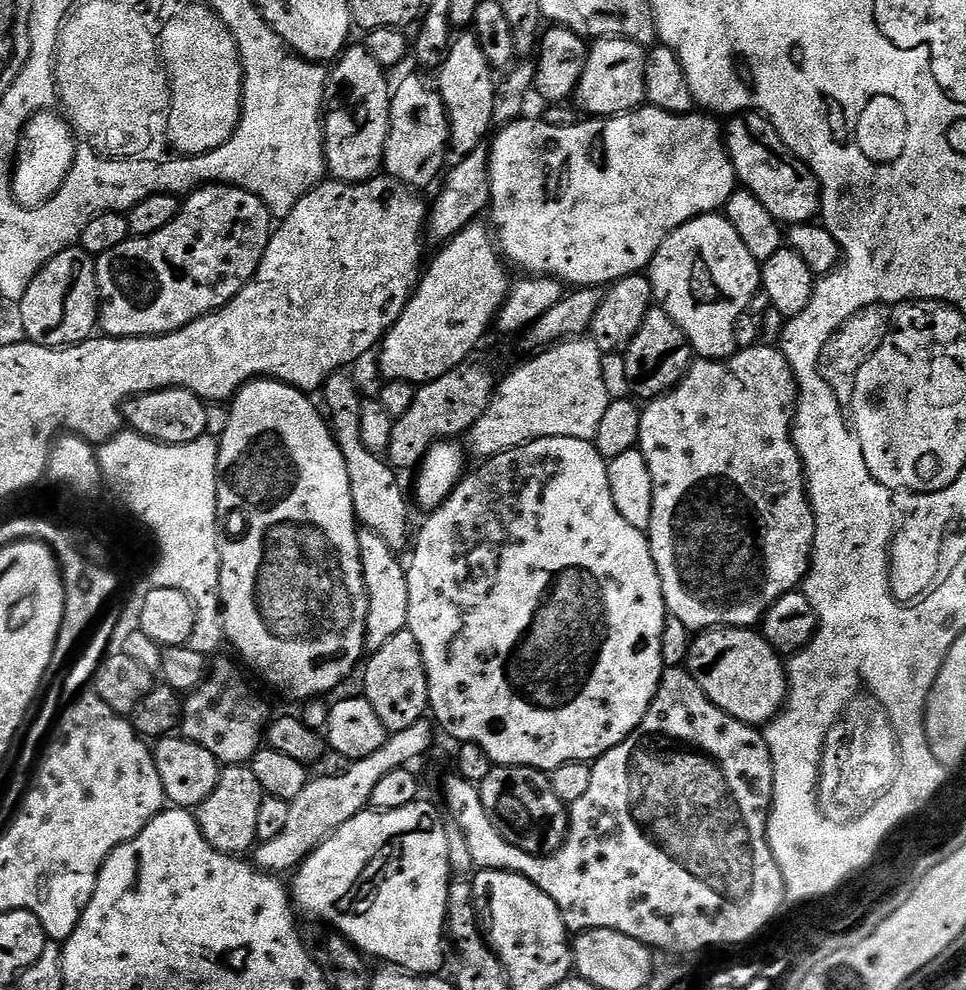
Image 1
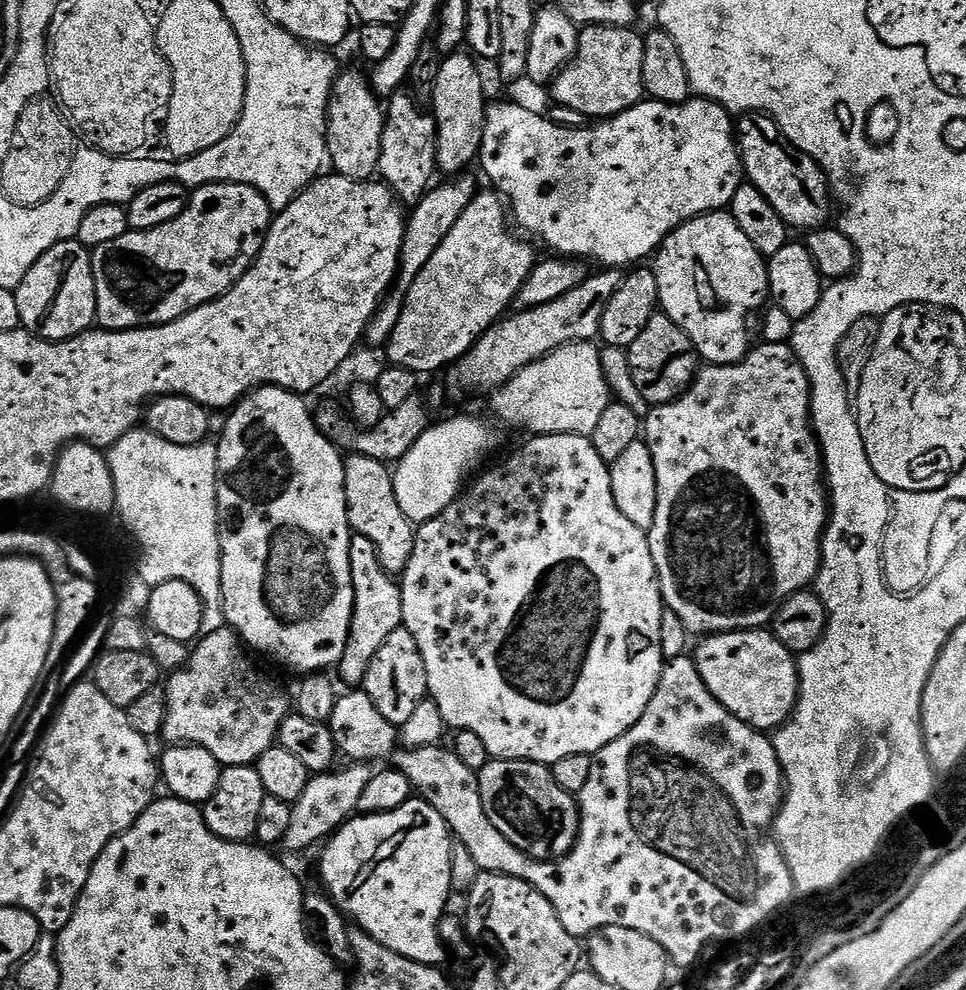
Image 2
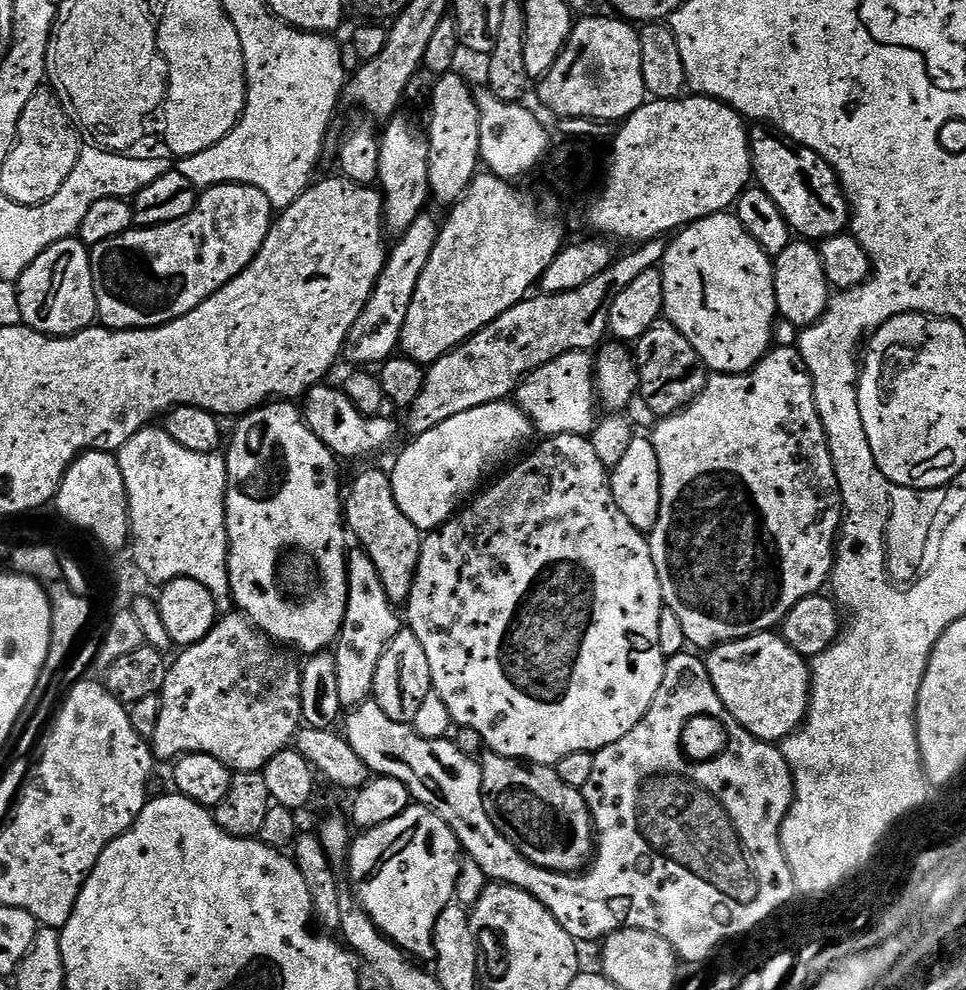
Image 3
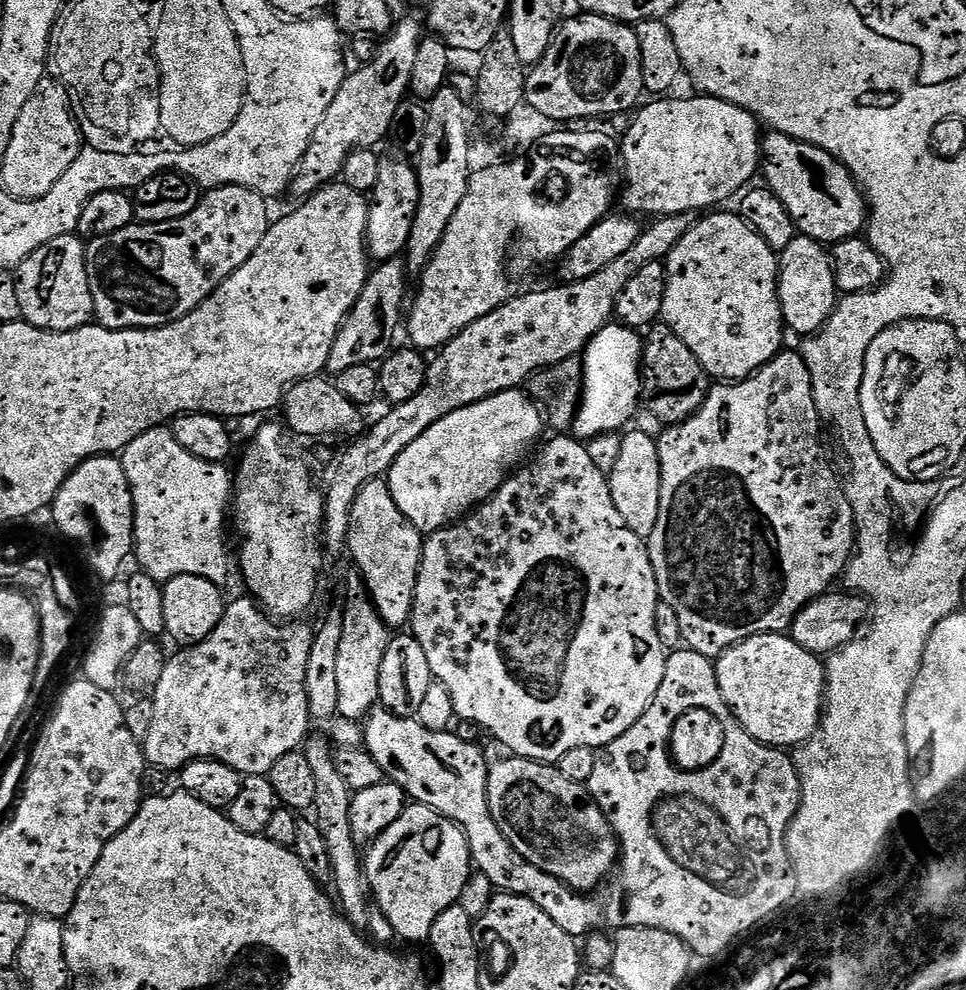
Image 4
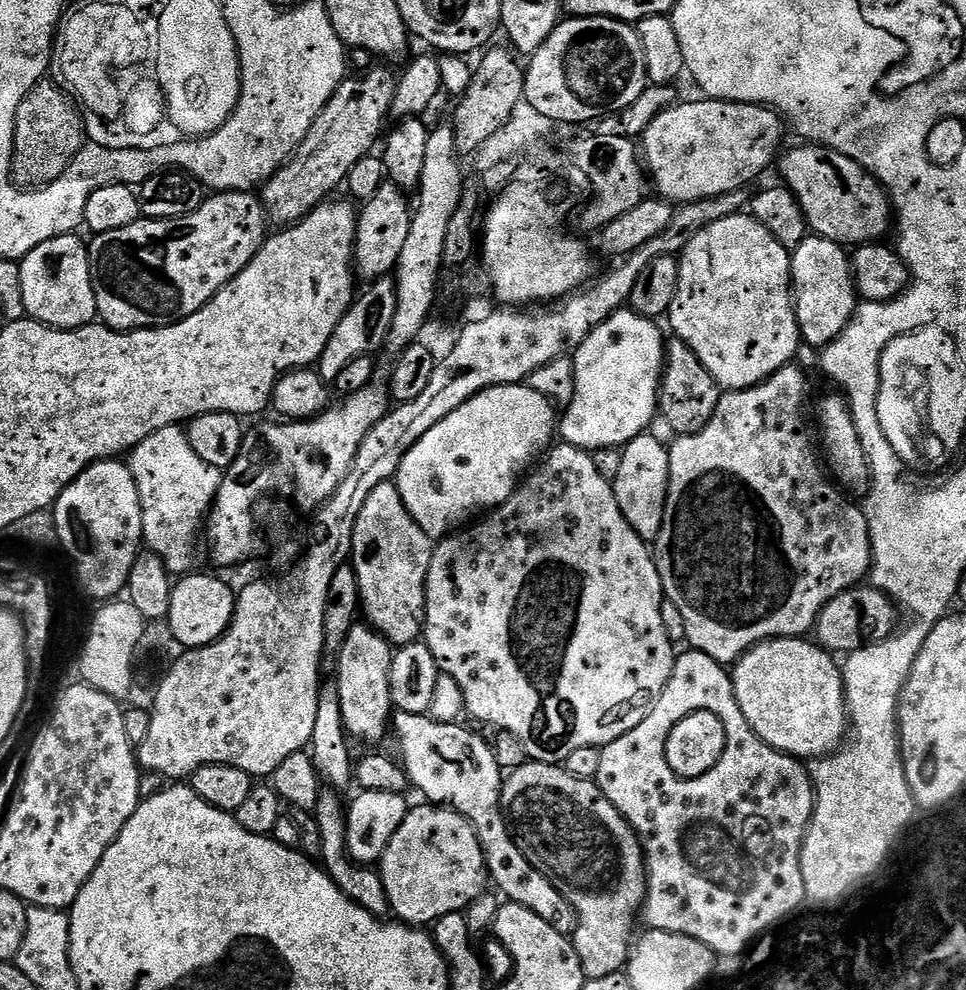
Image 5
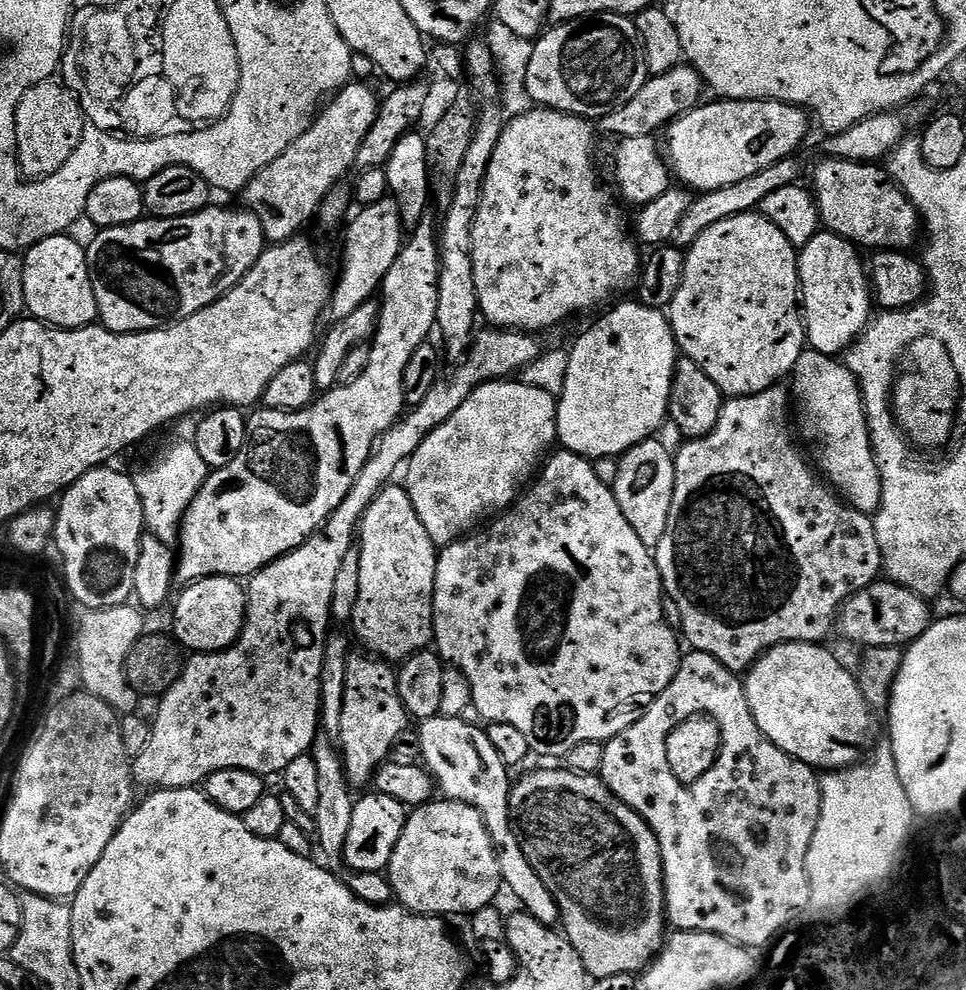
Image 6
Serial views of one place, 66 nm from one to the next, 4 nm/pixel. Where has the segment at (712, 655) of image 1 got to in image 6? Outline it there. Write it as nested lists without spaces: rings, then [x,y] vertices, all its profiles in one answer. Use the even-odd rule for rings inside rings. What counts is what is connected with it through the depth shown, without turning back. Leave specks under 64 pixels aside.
[[[823,643],[779,644],[777,648],[771,648],[756,659],[743,677],[744,693],[750,702],[750,714],[754,714],[754,722],[758,722],[758,730],[762,730],[774,746],[817,770],[852,768],[861,763],[869,751],[873,709],[864,697],[859,679],[853,673],[851,676],[843,662],[824,647],[828,646]]]

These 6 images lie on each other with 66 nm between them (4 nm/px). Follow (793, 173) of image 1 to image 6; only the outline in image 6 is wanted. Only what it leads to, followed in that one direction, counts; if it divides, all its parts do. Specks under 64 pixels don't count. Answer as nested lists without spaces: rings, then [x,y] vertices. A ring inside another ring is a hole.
[[[824,158],[812,176],[810,188],[816,197],[821,225],[861,249],[903,252],[911,249],[916,231],[921,231],[919,212],[879,163],[859,164],[853,160]]]

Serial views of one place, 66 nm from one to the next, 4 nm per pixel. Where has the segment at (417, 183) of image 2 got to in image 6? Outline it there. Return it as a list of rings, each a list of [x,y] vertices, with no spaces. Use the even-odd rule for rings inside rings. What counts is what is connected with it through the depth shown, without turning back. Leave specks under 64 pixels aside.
[[[385,198],[373,204],[363,205],[359,211],[357,216],[355,213],[351,217],[350,223],[343,233],[343,236],[345,235],[344,257],[340,260],[340,277],[338,275],[335,277],[330,301],[330,316],[332,312],[331,319],[333,321],[346,318],[346,314],[354,314],[354,310],[358,310],[358,306],[373,299],[383,289],[386,274],[390,274],[390,266],[394,266],[394,258],[398,258],[406,239],[406,229],[400,221],[399,208],[393,199]]]

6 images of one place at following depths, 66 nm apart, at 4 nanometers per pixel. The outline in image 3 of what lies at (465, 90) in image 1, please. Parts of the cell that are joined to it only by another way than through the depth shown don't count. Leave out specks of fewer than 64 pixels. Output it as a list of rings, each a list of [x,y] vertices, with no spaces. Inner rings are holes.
[[[456,70],[447,72],[433,83],[431,109],[426,116],[426,121],[428,120],[426,135],[430,146],[430,196],[435,203],[437,200],[438,203],[445,204],[445,206],[451,206],[457,200],[462,199],[482,164],[480,159],[480,111],[476,105],[476,94],[473,85],[468,85],[458,73],[459,71]]]

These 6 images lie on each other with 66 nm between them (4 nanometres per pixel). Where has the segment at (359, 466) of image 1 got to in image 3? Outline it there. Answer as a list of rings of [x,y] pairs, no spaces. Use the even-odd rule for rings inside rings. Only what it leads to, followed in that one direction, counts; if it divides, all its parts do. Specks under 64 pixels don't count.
[[[376,468],[358,473],[348,492],[348,500],[346,496],[343,501],[342,511],[347,531],[356,535],[355,543],[363,548],[370,562],[374,562],[374,570],[378,570],[386,598],[390,598],[394,605],[407,605],[416,577],[422,533],[414,526],[414,522],[410,522],[410,518],[406,518],[406,514],[402,514],[394,498],[391,475],[387,471],[379,472]]]

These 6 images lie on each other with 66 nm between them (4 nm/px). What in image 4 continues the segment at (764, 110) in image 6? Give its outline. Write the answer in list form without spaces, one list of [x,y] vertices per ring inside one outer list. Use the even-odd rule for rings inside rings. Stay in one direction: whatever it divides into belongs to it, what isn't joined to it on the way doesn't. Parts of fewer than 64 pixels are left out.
[[[703,94],[695,95],[689,100],[656,98],[653,99],[656,100],[653,104],[645,103],[635,113],[636,120],[634,116],[628,132],[622,137],[626,173],[622,204],[628,207],[625,209],[629,213],[639,214],[641,217],[650,216],[649,218],[677,216],[687,212],[700,214],[705,210],[727,205],[724,203],[731,196],[739,197],[753,183],[752,175],[755,172],[757,175],[762,164],[761,121],[751,116],[745,108],[739,108],[725,100]]]

